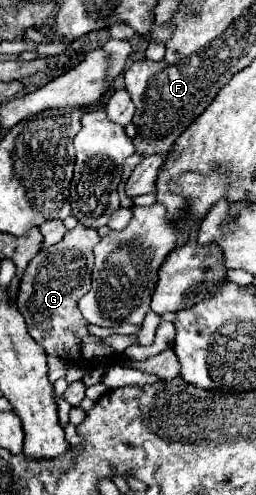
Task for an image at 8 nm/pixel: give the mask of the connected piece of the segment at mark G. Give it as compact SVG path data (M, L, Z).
M79 224L77 228L69 230L59 244L41 250L29 262L29 266L25 268L23 278L19 282L17 306L27 322L27 330L31 334L31 338L43 346L47 356L61 358L61 360L65 360L73 366L81 366L81 368L99 366L99 368L103 368L103 376L115 362L119 362L123 366L131 366L141 372L155 374L163 380L175 378L179 374L179 360L172 348L164 350L153 358L147 358L145 362L131 360L131 364L129 364L129 360L123 358L123 354L113 352L109 346L105 346L105 342L101 338L95 338L93 334L89 334L89 330L87 330L89 322L83 322L77 302L81 296L85 296L91 290L93 248L99 240L101 240L101 236L95 228Z

